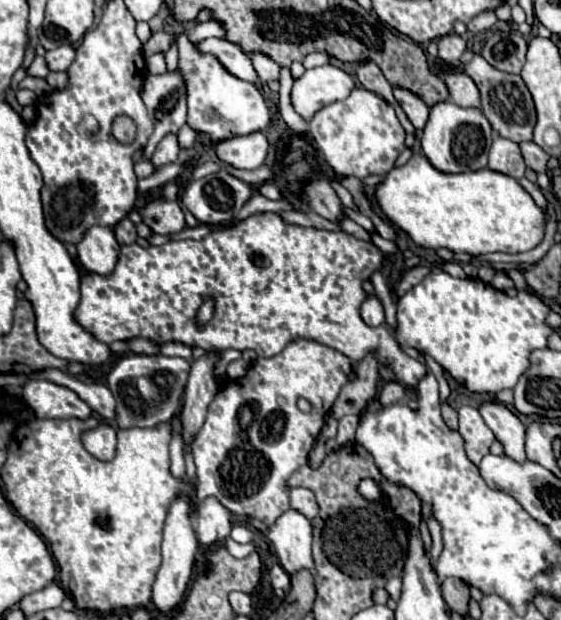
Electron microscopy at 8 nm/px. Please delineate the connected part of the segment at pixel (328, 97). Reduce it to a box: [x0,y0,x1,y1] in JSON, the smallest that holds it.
[290,64,354,122]

